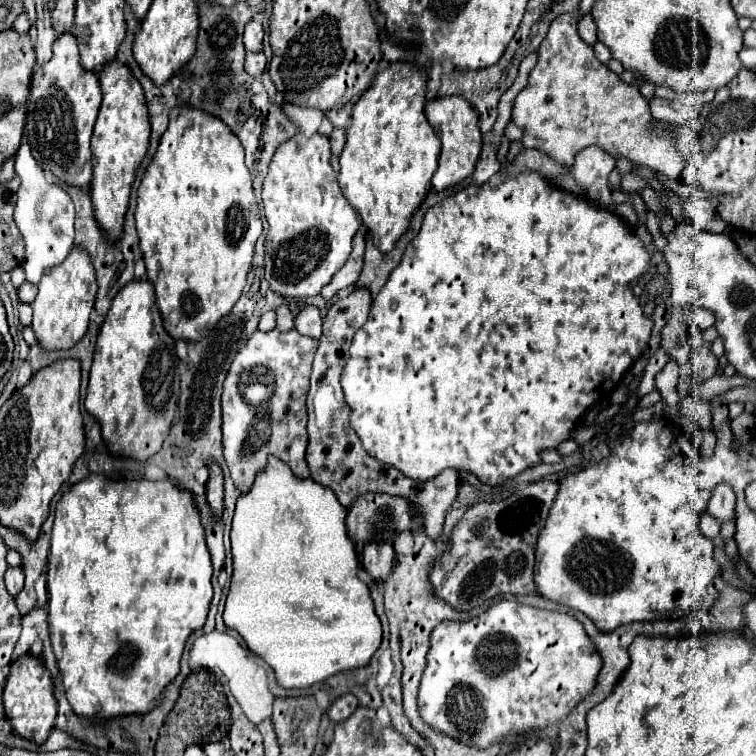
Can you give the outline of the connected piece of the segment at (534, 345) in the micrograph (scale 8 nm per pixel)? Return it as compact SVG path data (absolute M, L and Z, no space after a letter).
M522 174L514 180L492 176L480 188L464 188L432 206L422 220L420 232L406 246L400 266L390 274L388 282L372 302L366 324L356 332L350 346L350 360L342 374L344 400L352 408L352 426L360 436L364 450L376 460L390 464L408 478L430 480L444 468L468 470L484 484L502 484L522 470L540 462L538 452L556 448L574 434L582 414L600 398L614 390L622 374L640 358L650 338L652 320L644 316L638 298L632 294L630 282L636 280L650 262L640 238L630 232L614 214L594 204L554 188L538 174Z

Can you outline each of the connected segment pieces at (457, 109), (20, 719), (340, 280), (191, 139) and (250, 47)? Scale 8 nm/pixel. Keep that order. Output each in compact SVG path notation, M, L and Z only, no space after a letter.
M464 98L430 100L426 106L426 116L428 116L430 126L434 128L436 134L440 134L440 140L442 140L442 154L438 160L438 170L432 178L432 188L440 192L472 176L480 158L480 152L482 152L482 132L478 128L476 110Z
M24 654L10 666L10 676L4 688L4 710L6 710L6 718L12 724L14 734L28 738L36 744L46 742L50 730L54 728L58 706L52 692L52 676L40 658L32 654Z
M358 230L356 236L354 236L354 240L352 240L352 254L350 254L348 262L344 264L344 268L340 272L334 274L332 282L328 286L324 286L322 296L326 300L330 300L340 290L344 290L348 286L354 286L356 280L358 280L358 274L362 270L362 260L364 260L364 232Z
M176 106L170 110L168 130L162 134L154 160L138 188L136 230L148 280L156 288L156 306L162 312L164 328L172 338L190 342L204 338L216 326L218 318L228 314L238 302L250 272L254 244L262 234L252 176L244 164L244 146L228 124L192 106Z
M248 22L246 30L244 30L244 46L246 52L260 52L262 50L262 40L264 40L264 28L258 22Z

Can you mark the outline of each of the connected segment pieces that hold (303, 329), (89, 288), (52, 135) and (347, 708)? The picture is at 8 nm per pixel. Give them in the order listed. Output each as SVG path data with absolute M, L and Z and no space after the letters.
M302 306L298 310L298 314L294 316L294 328L304 336L320 338L320 334L322 334L320 310L316 306Z
M72 246L68 258L60 266L52 268L42 276L38 284L38 296L32 302L34 308L32 328L44 350L68 350L86 334L90 314L94 310L96 292L98 286L92 256L84 248Z
M64 32L52 46L52 58L40 66L30 80L30 98L26 108L26 138L32 146L32 156L40 166L62 182L76 188L90 188L90 134L98 108L102 104L100 82L94 72L80 66L76 38Z
M344 694L340 696L328 710L328 716L332 722L344 722L346 718L350 718L354 714L354 710L358 708L358 700L354 694Z

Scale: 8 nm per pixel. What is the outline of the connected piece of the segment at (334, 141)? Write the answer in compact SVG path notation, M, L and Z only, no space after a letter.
M334 128L330 134L330 144L332 144L332 154L340 156L344 150L344 144L346 144L346 132L340 128Z

